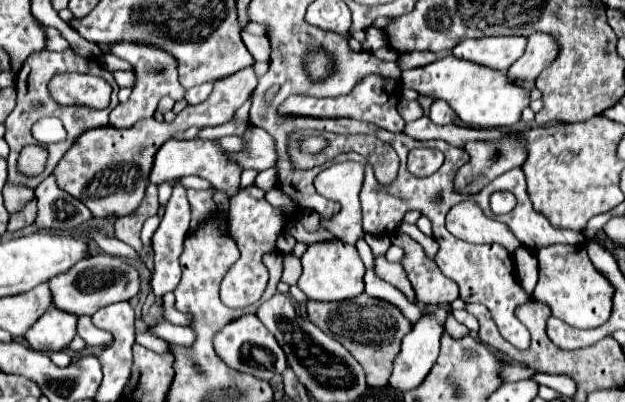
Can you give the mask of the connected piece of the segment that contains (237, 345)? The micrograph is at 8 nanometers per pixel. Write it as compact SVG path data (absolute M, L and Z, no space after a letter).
M254 314L240 316L236 322L230 322L228 326L224 326L214 336L214 348L226 366L230 366L236 372L250 374L258 380L270 380L272 376L282 374L286 368L286 358L284 358L282 348L278 346L276 338L272 338L272 334L268 334L266 326Z

